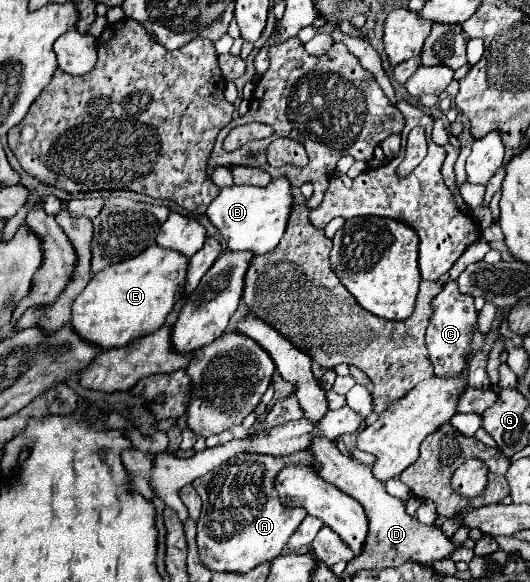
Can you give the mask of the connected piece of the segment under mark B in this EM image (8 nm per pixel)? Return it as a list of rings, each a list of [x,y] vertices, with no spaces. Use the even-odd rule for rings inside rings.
[[[279,177],[273,179],[267,187],[223,187],[205,213],[209,221],[221,231],[229,251],[249,251],[253,255],[265,255],[273,251],[283,237],[287,215],[291,213],[291,203],[291,185],[285,177]]]

